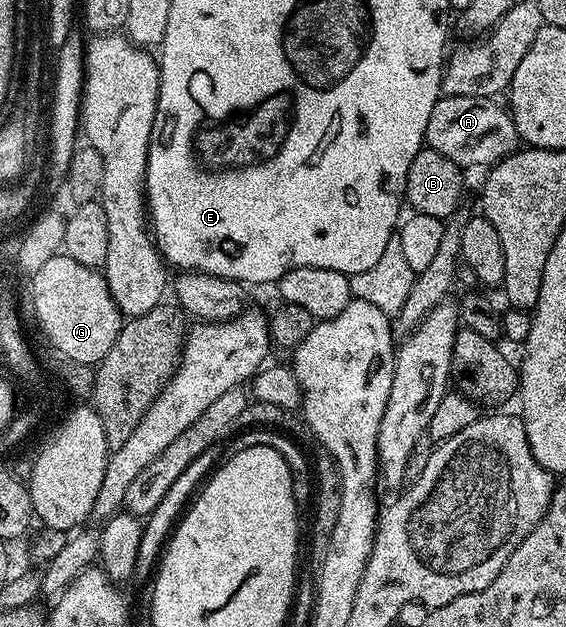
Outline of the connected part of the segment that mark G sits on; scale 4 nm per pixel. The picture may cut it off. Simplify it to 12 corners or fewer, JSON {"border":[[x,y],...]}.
{"border":[[69,255],[36,276],[48,336],[76,365],[118,341],[103,274]]}

